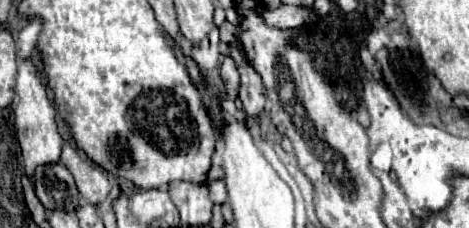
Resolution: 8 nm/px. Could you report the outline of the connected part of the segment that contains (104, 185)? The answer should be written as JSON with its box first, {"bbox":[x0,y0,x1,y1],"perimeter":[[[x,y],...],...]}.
{"bbox":[61,143,111,205],"perimeter":[[[65,143],[63,153],[61,153],[61,163],[69,169],[69,173],[75,177],[79,193],[89,201],[91,205],[99,205],[107,199],[111,191],[111,183],[107,179],[107,173],[87,161],[87,157],[75,149],[73,145]]]}

